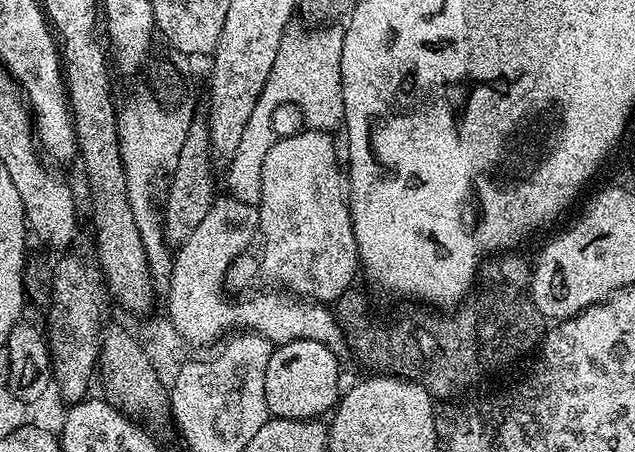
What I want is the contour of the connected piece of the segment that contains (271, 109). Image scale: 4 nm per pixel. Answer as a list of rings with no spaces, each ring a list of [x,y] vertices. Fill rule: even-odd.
[[[312,26],[307,29],[309,32],[295,32],[289,30],[284,33],[284,37],[280,40],[280,49],[274,58],[274,66],[270,66],[270,78],[266,78],[266,86],[262,86],[262,94],[258,98],[258,102],[254,106],[254,111],[250,114],[250,119],[246,121],[246,130],[242,130],[242,139],[238,141],[238,150],[234,150],[234,158],[227,161],[226,168],[228,168],[228,190],[227,195],[238,202],[248,203],[251,205],[259,205],[260,195],[262,194],[262,162],[266,160],[266,150],[270,150],[270,146],[278,139],[278,131],[276,132],[276,111],[279,110],[283,104],[300,104],[301,108],[308,111],[312,121],[311,127],[319,128],[321,130],[339,129],[344,123],[344,99],[342,98],[342,85],[340,84],[340,63],[342,62],[342,42],[344,41],[344,28],[340,26]]]

